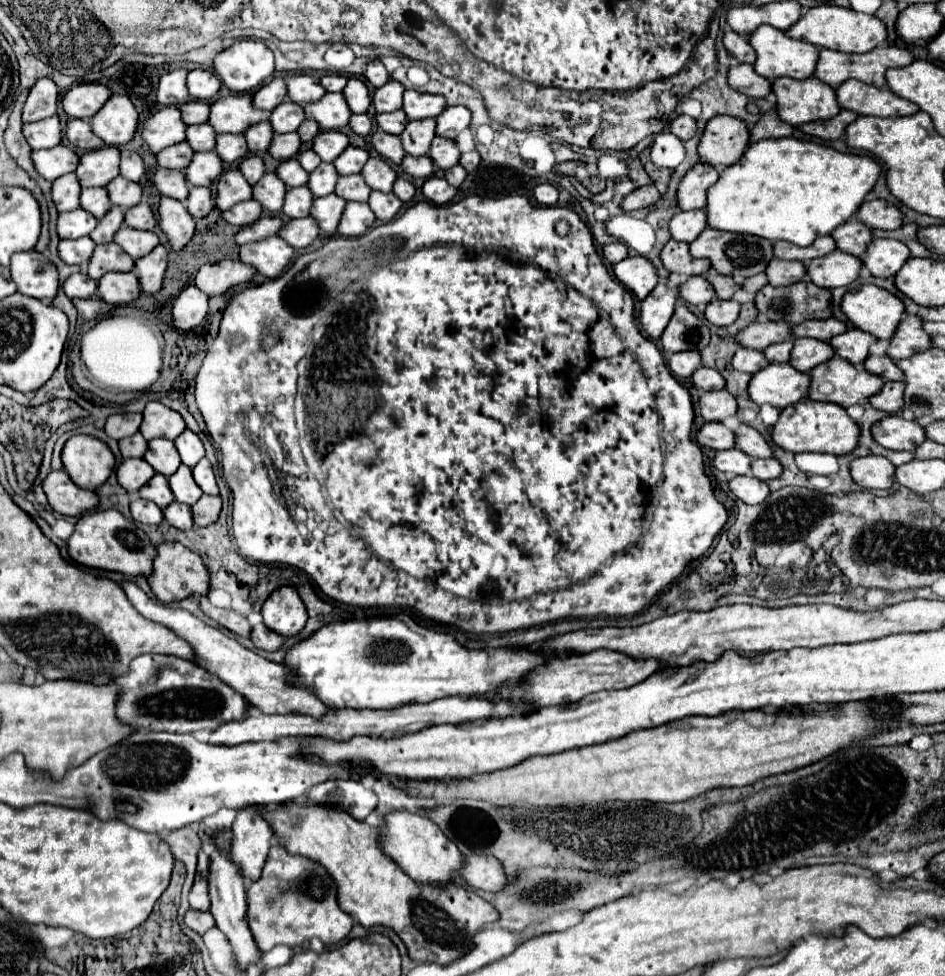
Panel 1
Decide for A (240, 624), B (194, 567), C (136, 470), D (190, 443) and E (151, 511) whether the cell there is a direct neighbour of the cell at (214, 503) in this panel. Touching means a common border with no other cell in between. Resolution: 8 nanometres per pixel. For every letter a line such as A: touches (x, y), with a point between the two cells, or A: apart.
A: apart
B: apart
C: apart
D: apart
E: apart

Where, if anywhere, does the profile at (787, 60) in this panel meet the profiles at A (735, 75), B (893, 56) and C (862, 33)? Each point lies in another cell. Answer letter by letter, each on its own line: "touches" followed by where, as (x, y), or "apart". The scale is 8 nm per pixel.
A: touches (760, 74)
B: touches (816, 61)
C: touches (801, 40)

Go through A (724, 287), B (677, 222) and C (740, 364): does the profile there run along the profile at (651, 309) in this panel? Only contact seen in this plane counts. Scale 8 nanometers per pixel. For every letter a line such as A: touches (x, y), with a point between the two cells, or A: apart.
A: apart
B: apart
C: apart

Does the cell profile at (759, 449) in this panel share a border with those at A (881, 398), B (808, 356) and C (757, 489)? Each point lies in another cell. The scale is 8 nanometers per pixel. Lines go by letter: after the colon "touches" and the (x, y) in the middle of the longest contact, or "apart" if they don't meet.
A: apart
B: apart
C: apart

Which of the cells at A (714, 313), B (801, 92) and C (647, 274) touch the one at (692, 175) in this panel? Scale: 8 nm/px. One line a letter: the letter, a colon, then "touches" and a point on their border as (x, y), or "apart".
A: apart
B: apart
C: apart

